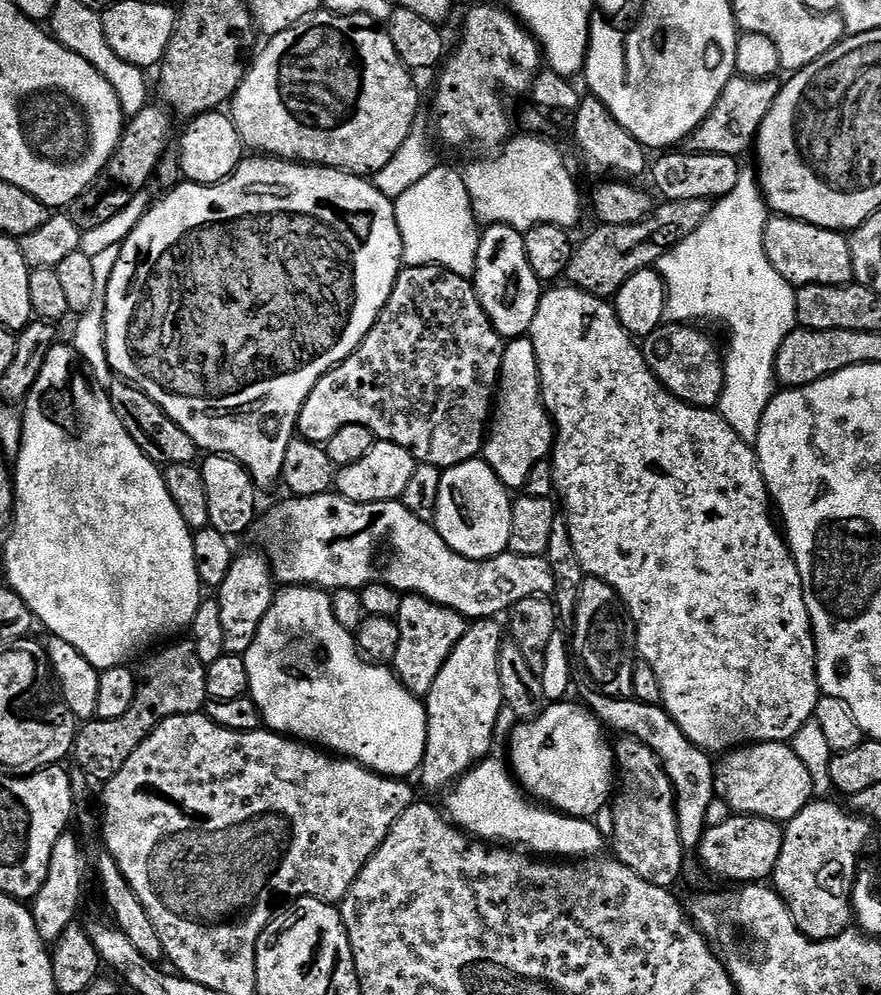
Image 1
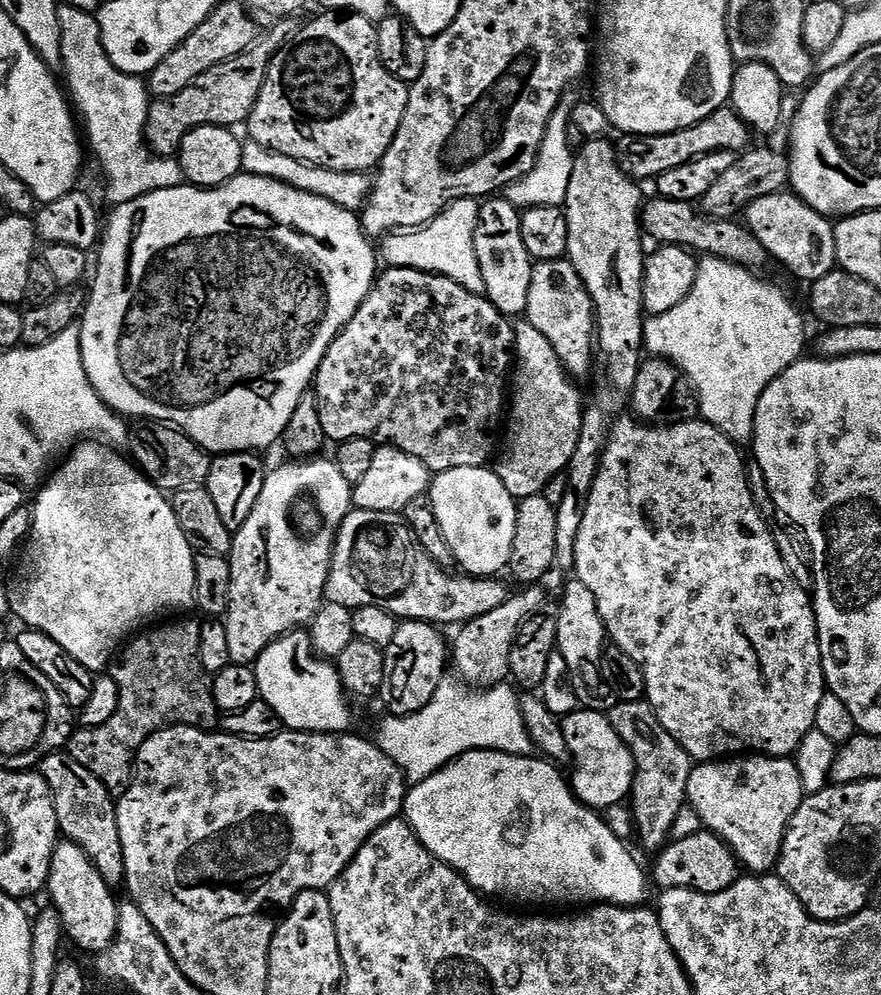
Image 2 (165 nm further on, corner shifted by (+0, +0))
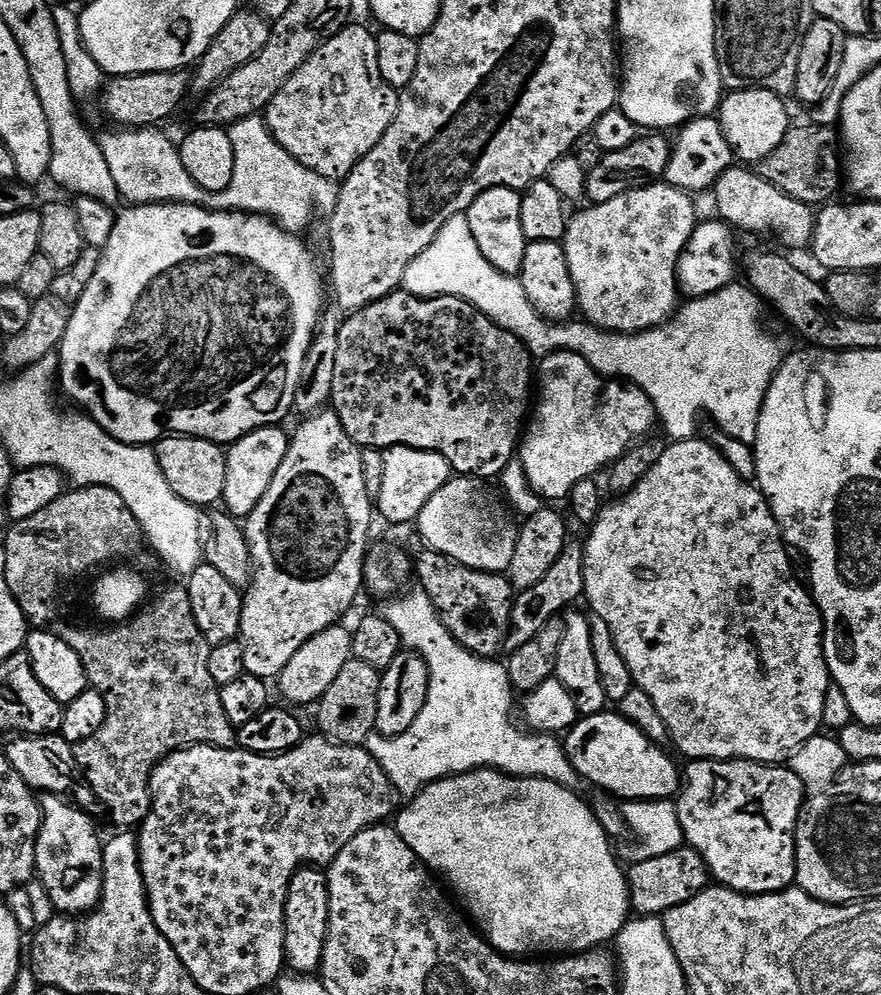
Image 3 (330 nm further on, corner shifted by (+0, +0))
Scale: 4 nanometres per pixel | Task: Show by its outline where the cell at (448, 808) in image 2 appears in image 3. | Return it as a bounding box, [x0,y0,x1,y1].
[394,768,630,958]

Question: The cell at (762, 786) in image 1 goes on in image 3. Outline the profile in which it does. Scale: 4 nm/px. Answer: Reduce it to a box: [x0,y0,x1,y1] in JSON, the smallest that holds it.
[674,760,806,896]

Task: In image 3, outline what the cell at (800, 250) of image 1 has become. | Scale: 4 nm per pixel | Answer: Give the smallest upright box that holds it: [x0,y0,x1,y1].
[714,166,816,249]

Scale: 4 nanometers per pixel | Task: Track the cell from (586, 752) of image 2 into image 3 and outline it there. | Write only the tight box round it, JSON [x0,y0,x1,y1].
[566,710,682,802]

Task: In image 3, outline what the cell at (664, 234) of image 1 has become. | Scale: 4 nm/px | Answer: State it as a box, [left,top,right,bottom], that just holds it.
[758,122,842,206]

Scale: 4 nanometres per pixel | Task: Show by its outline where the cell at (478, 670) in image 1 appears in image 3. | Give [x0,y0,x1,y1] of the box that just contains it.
[502,542,584,650]

